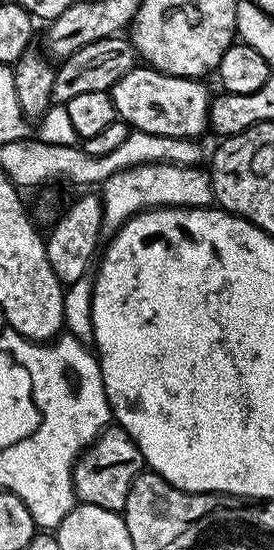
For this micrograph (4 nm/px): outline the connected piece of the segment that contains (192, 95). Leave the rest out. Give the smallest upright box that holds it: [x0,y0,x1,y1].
[110,64,210,139]

